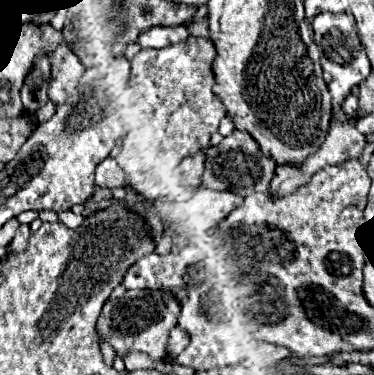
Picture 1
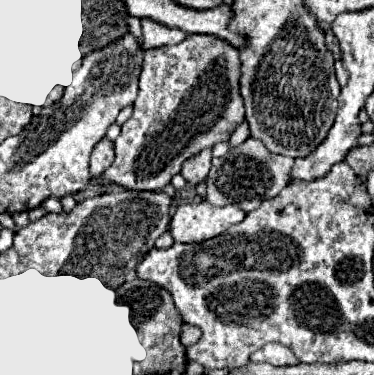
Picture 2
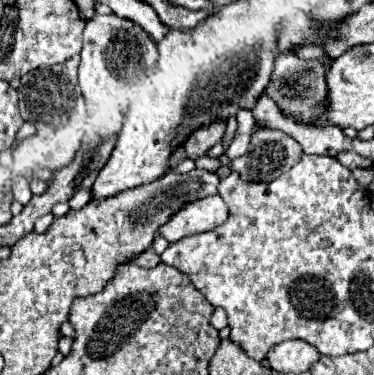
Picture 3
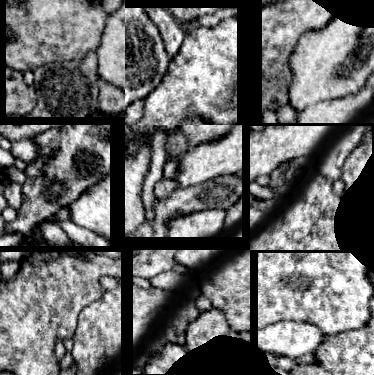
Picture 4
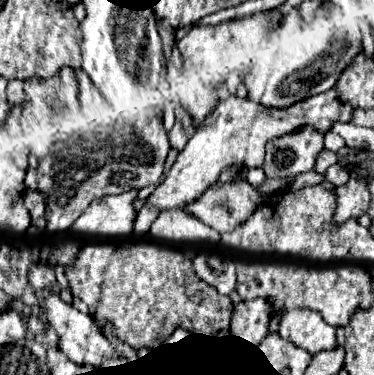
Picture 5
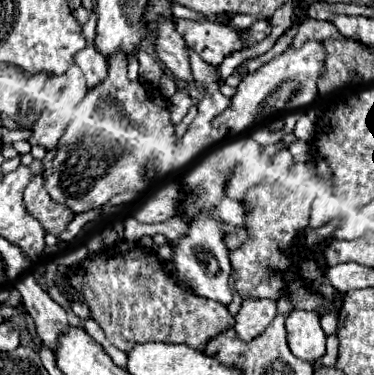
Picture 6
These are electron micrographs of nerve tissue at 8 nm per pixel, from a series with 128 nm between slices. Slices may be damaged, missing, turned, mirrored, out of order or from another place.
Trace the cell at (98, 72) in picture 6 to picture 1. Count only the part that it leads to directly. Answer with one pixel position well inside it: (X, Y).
(107, 175)

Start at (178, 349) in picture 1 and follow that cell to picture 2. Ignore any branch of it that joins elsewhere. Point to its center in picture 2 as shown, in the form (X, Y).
(190, 334)

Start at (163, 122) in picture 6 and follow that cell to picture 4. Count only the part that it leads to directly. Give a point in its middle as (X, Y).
(70, 158)

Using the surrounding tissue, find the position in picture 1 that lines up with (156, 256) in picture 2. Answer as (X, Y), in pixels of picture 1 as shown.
(159, 261)

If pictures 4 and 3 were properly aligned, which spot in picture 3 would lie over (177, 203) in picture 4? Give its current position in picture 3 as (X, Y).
(173, 188)

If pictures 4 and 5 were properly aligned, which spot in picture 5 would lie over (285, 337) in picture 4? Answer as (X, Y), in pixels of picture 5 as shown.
(303, 337)

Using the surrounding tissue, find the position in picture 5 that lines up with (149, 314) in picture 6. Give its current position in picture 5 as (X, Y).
(157, 292)

